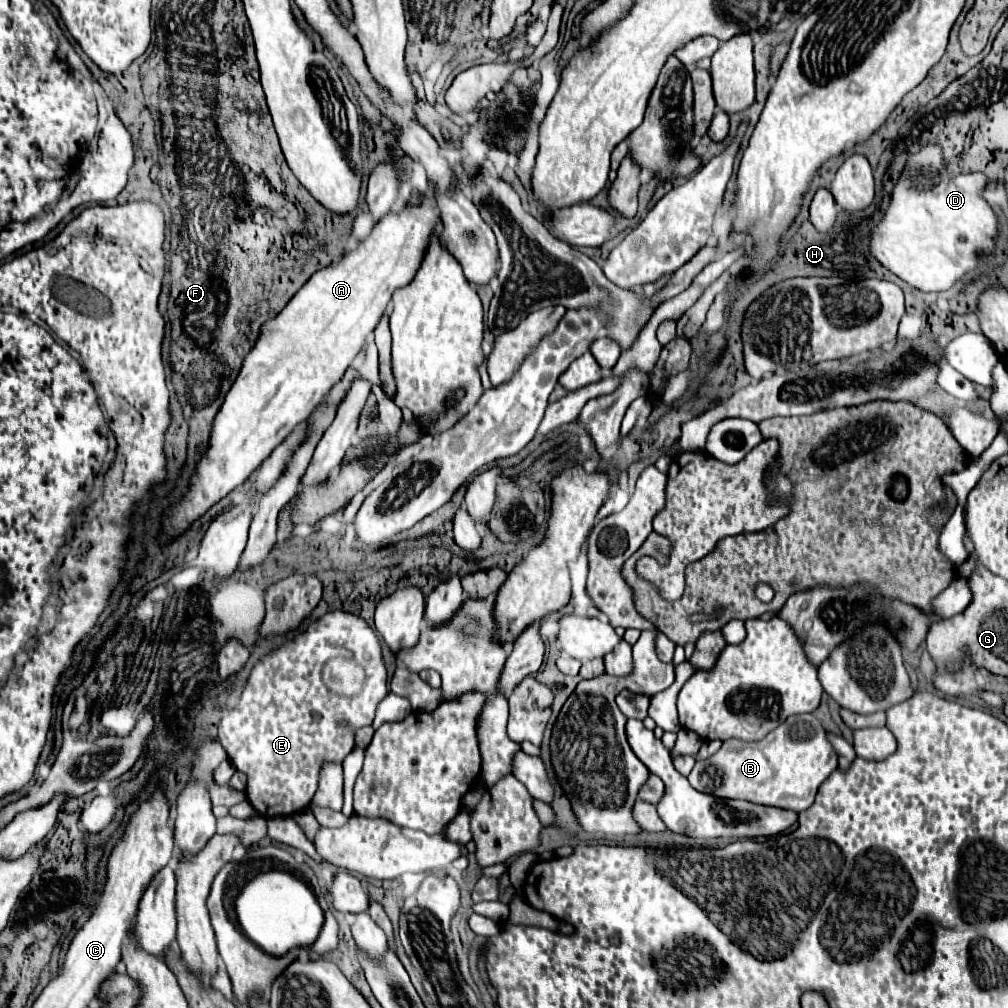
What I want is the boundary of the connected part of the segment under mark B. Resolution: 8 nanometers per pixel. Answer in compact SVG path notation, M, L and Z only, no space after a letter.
M814 714L790 716L760 742L724 740L720 752L702 762L700 780L690 780L698 792L718 798L740 798L754 804L802 812L812 806L818 786L838 768L838 754L828 740L828 730Z

